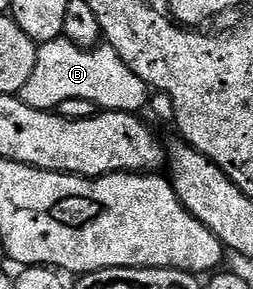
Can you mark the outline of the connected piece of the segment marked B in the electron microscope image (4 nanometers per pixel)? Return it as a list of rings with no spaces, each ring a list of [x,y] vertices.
[[[59,39],[41,42],[37,51],[36,68],[18,96],[25,105],[34,110],[46,112],[57,110],[58,105],[68,99],[84,99],[92,102],[102,111],[137,114],[142,111],[138,109],[144,108],[146,105],[146,93],[148,94],[148,87],[123,63],[120,55],[116,55],[116,51],[109,45],[102,43],[92,49],[81,49],[76,47],[76,43]]]

